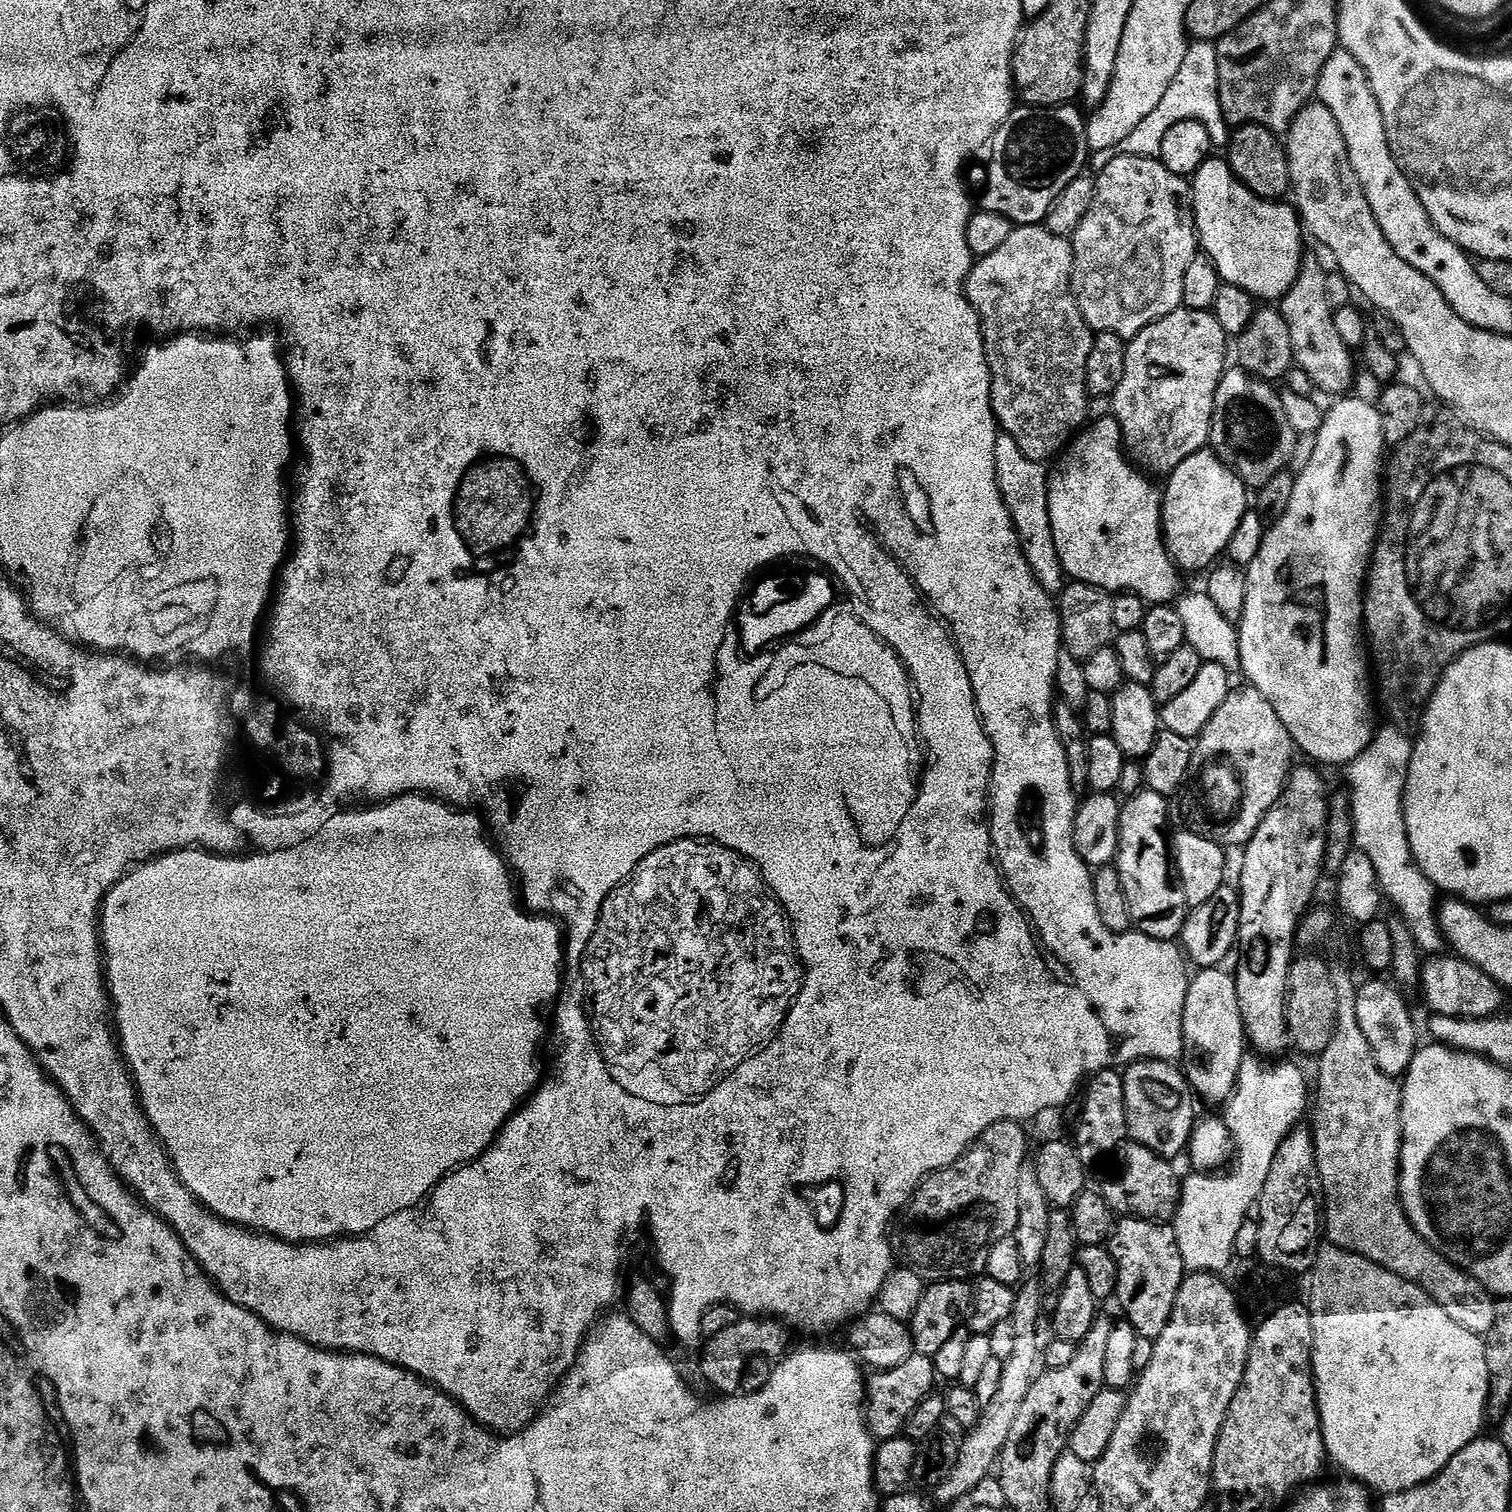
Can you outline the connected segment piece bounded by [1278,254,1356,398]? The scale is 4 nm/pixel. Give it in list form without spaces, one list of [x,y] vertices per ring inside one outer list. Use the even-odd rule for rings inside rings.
[[[1312,254],[1305,255],[1300,273],[1290,286],[1290,290],[1279,301],[1278,310],[1286,318],[1290,326],[1290,342],[1292,343],[1292,358],[1295,367],[1306,370],[1310,374],[1313,385],[1324,392],[1329,392],[1332,398],[1340,398],[1352,388],[1356,380],[1356,364],[1352,361],[1353,349],[1342,342],[1338,330],[1334,326],[1333,308],[1326,302],[1326,278],[1329,269],[1323,268]]]

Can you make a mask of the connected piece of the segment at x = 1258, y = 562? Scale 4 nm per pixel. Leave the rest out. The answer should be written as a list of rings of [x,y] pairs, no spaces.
[[[1340,398],[1335,401],[1336,404],[1332,409],[1324,412],[1324,421],[1320,423],[1319,432],[1315,433],[1316,445],[1314,446],[1314,454],[1311,455],[1310,462],[1306,468],[1296,476],[1296,485],[1294,486],[1294,498],[1290,498],[1290,507],[1286,509],[1286,514],[1282,514],[1282,518],[1276,524],[1271,525],[1264,533],[1264,541],[1258,550],[1258,558],[1254,558],[1254,562],[1247,565],[1246,575],[1248,585],[1246,586],[1246,606],[1242,610],[1242,618],[1238,622],[1238,631],[1240,638],[1241,664],[1239,671],[1244,674],[1248,680],[1247,683],[1264,695],[1266,702],[1270,702],[1270,706],[1274,706],[1274,710],[1278,714],[1278,718],[1282,718],[1282,726],[1286,726],[1286,730],[1290,734],[1293,745],[1297,749],[1300,748],[1309,756],[1317,765],[1320,764],[1341,764],[1347,766],[1352,763],[1354,758],[1358,758],[1358,754],[1362,754],[1362,750],[1366,750],[1366,746],[1374,735],[1374,727],[1372,728],[1372,704],[1374,708],[1374,688],[1370,683],[1370,656],[1366,651],[1366,636],[1364,630],[1364,594],[1366,591],[1366,581],[1372,563],[1372,557],[1376,550],[1376,541],[1382,527],[1382,477],[1386,472],[1386,445],[1384,443],[1384,435],[1382,434],[1382,418],[1380,417],[1380,409],[1375,403],[1367,404],[1364,400],[1348,400],[1352,398]]]

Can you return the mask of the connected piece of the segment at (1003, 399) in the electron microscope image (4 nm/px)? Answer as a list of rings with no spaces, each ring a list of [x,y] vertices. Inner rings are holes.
[[[1025,224],[1013,227],[1010,238],[994,254],[986,254],[979,257],[973,263],[968,281],[964,284],[964,294],[974,306],[974,310],[980,316],[980,329],[984,335],[984,349],[986,350],[986,362],[990,366],[990,378],[992,379],[992,409],[996,415],[996,423],[1002,432],[1014,438],[1022,450],[1022,454],[1028,459],[1048,462],[1052,455],[1055,457],[1085,427],[1088,417],[1088,383],[1086,382],[1086,362],[1090,360],[1090,350],[1094,333],[1092,327],[1084,321],[1080,307],[1076,305],[1076,297],[1072,294],[1072,253],[1071,239],[1054,234],[1047,226],[1039,224]]]

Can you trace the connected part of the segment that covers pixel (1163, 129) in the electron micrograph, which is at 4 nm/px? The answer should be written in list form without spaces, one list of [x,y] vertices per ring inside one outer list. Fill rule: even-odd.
[[[1188,51],[1186,62],[1182,62],[1182,70],[1178,70],[1176,82],[1170,86],[1170,90],[1166,90],[1162,102],[1158,102],[1158,106],[1150,114],[1150,118],[1145,118],[1136,127],[1134,134],[1130,134],[1130,138],[1118,142],[1118,146],[1095,153],[1090,160],[1091,167],[1094,166],[1093,169],[1096,170],[1105,168],[1110,162],[1114,162],[1114,158],[1122,158],[1123,156],[1159,157],[1162,150],[1162,138],[1166,138],[1170,126],[1178,126],[1178,122],[1186,122],[1187,120],[1202,122],[1202,126],[1206,126],[1206,134],[1210,134],[1213,149],[1220,150],[1227,145],[1230,139],[1230,126],[1224,121],[1222,114],[1220,95],[1218,94],[1218,66],[1216,65],[1216,57],[1211,51]]]

